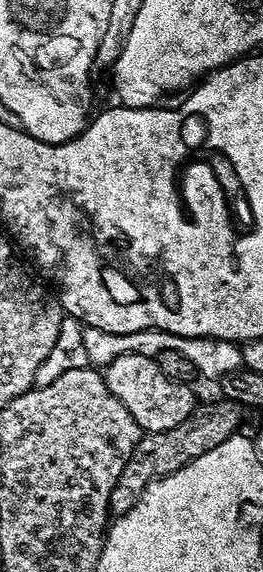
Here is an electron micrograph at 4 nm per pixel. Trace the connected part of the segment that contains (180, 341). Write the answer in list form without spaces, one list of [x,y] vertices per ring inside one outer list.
[[[87,327],[84,329],[84,345],[91,364],[105,367],[120,355],[150,355],[155,357],[162,351],[177,350],[183,357],[197,367],[199,374],[205,379],[219,381],[226,373],[238,371],[244,367],[242,353],[237,344],[226,339],[187,339],[171,335],[168,331],[139,331],[138,333],[106,334],[104,330]]]

